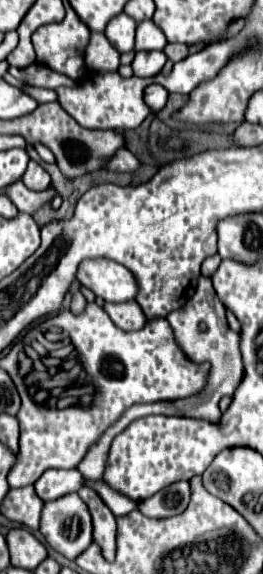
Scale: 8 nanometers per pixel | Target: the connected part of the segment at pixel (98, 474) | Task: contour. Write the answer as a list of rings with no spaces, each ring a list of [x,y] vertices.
[[[200,275],[196,293],[190,297],[190,301],[186,301],[186,305],[182,305],[178,311],[172,311],[166,319],[168,319],[168,323],[174,331],[178,347],[182,351],[186,351],[186,357],[190,357],[190,361],[194,361],[194,363],[210,363],[210,371],[208,371],[204,389],[200,393],[192,395],[192,397],[186,397],[186,399],[162,401],[162,403],[150,403],[150,405],[132,405],[130,409],[126,409],[122,413],[122,417],[116,423],[112,423],[102,433],[102,437],[88,449],[88,453],[84,455],[84,461],[80,461],[80,465],[76,467],[82,473],[84,479],[94,479],[94,481],[102,479],[112,437],[122,433],[134,419],[140,419],[140,417],[146,417],[146,415],[186,415],[186,417],[202,417],[202,419],[208,419],[208,421],[218,421],[218,417],[220,417],[220,409],[218,409],[220,397],[232,395],[234,389],[238,387],[238,383],[242,381],[244,369],[242,369],[242,355],[240,355],[240,349],[238,349],[240,339],[238,339],[238,333],[234,333],[226,323],[224,305],[216,295],[210,277]]]

